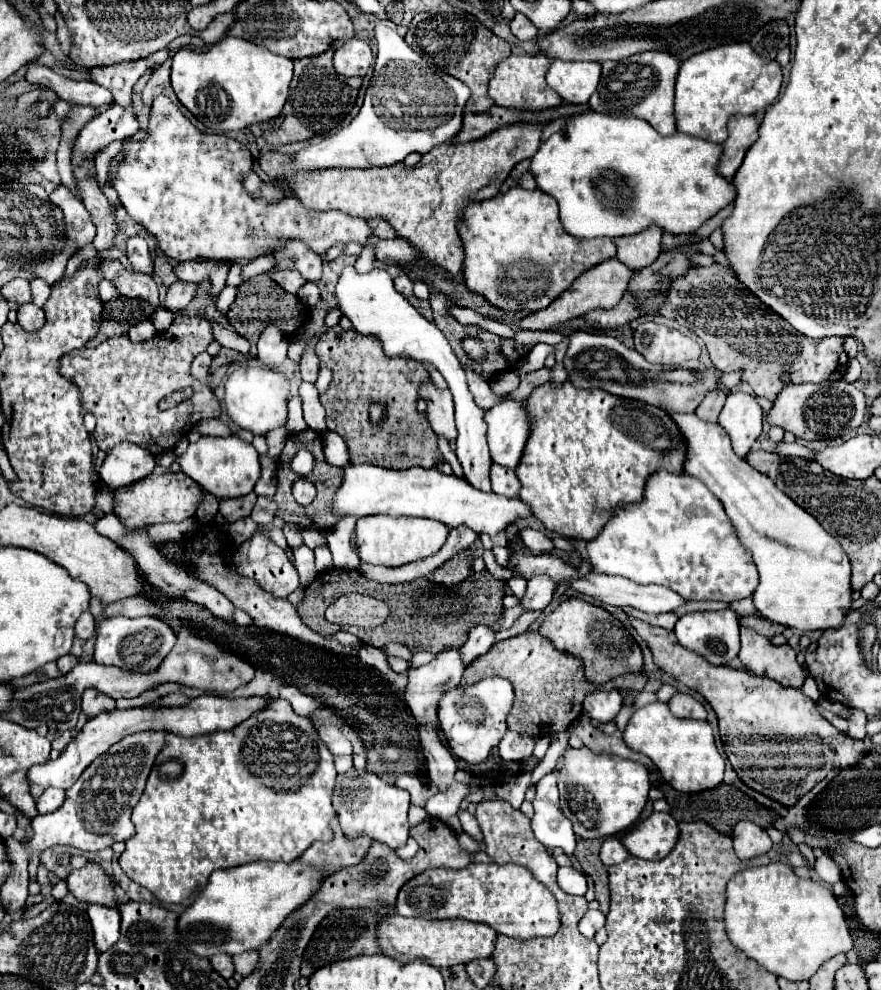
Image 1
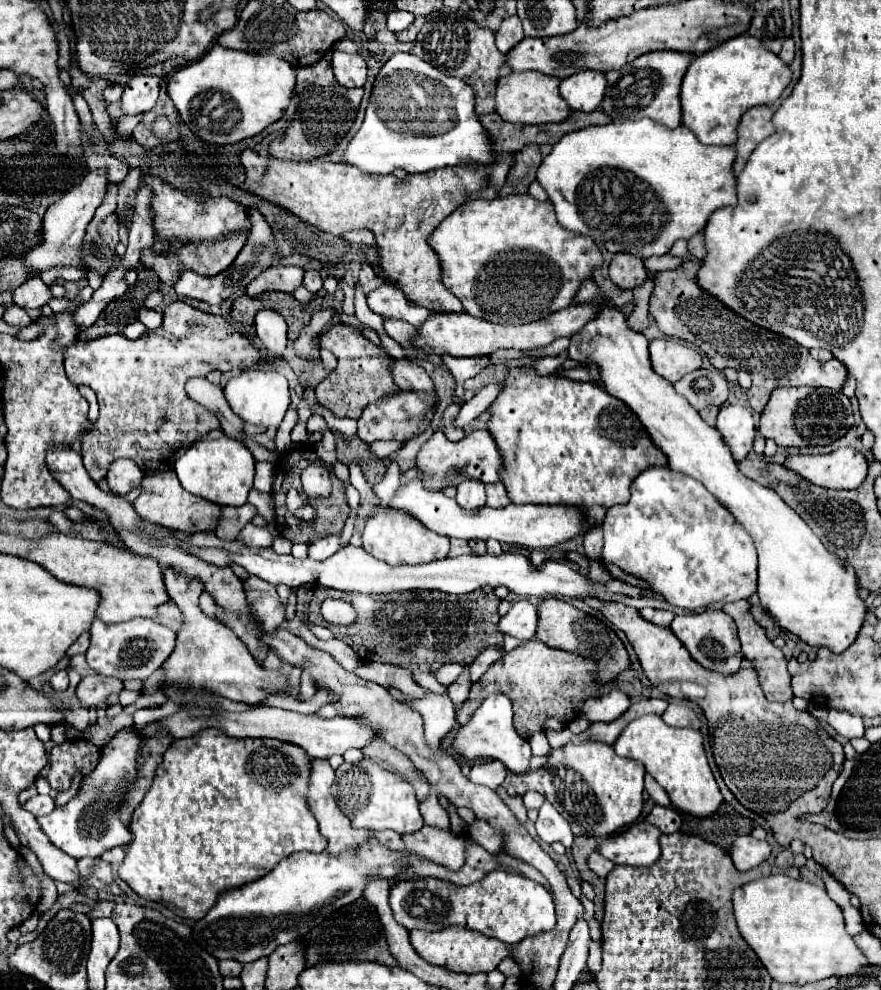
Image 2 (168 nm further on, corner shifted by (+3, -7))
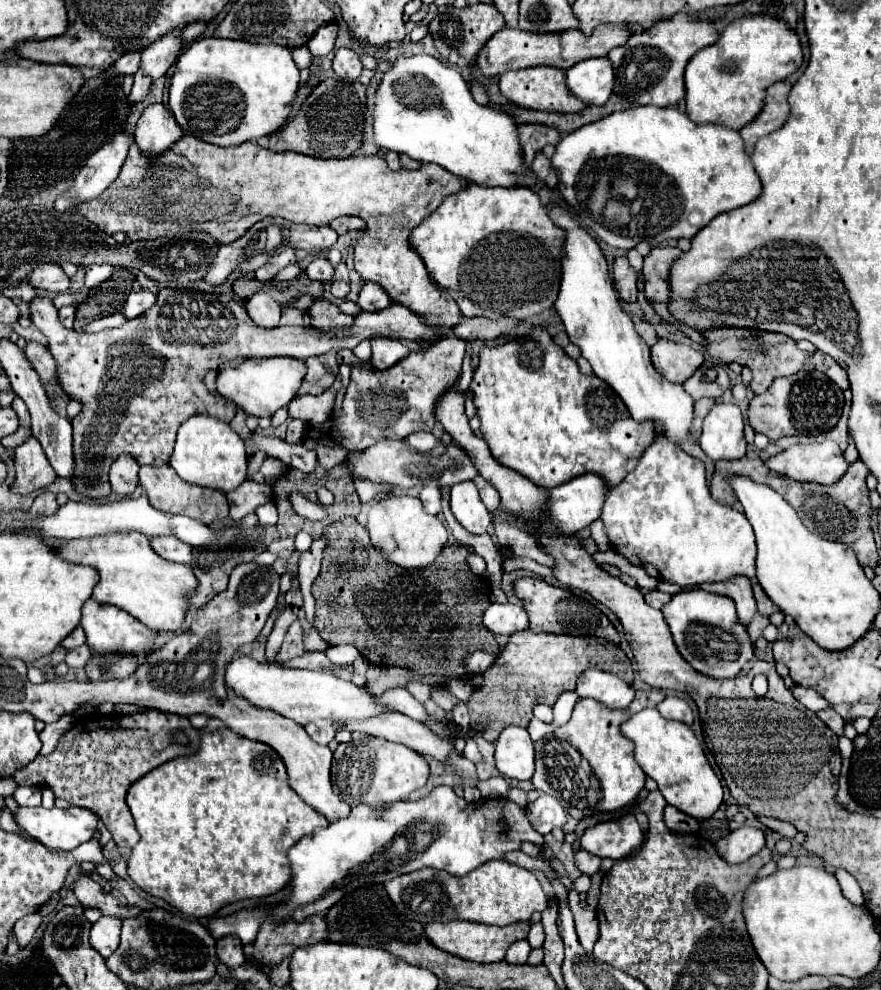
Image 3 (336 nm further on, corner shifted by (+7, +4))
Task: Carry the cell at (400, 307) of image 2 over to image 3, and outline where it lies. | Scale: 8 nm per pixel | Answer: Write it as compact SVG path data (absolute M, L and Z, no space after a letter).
M366 283L360 291L360 297L356 301L356 305L362 311L380 311L392 305L390 297L384 293L384 289L380 289L376 283Z

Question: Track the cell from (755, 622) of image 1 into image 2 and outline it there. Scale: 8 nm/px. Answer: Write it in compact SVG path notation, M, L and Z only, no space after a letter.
M754 604L752 608L750 608L750 614L754 616L754 620L766 630L766 636L770 638L770 640L774 640L776 636L780 636L780 628L778 628L778 624L760 608L760 604Z

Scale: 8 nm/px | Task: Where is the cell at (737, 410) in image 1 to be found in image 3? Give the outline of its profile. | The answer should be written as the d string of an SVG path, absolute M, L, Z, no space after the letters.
M718 403L704 419L702 449L712 461L742 459L746 455L744 417L738 405Z

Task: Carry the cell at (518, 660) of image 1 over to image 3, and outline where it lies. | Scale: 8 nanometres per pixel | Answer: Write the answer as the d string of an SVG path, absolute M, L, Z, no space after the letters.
M530 629L510 635L508 645L496 663L484 673L484 687L474 691L472 699L468 701L470 727L476 729L478 719L488 719L488 729L484 733L486 741L496 741L498 733L502 733L506 725L528 727L532 719L532 707L538 703L552 707L564 691L576 689L576 679L588 667L600 667L632 683L630 659L616 643L602 641L598 637L534 633Z

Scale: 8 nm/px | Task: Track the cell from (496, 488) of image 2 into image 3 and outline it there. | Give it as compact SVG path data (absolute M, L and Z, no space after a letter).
M474 477L472 479L474 483L476 483L476 487L478 487L478 493L480 493L480 497L482 497L482 503L486 505L486 509L488 511L494 511L498 505L500 505L500 495L498 495L498 491L484 479L484 477Z

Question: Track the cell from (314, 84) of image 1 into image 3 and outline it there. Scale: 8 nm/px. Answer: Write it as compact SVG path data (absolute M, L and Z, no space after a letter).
M326 79L304 101L298 115L270 137L270 151L298 151L320 159L346 159L362 147L366 87L360 81Z

